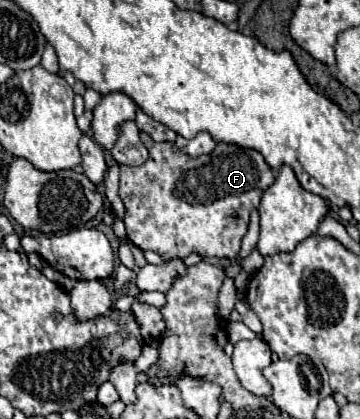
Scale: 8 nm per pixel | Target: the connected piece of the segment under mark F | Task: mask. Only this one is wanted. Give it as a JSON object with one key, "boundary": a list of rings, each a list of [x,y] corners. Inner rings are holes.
{"boundary":[[[141,132],[141,142],[149,150],[149,158],[141,166],[121,166],[119,196],[125,204],[125,228],[127,238],[141,248],[157,252],[165,262],[171,258],[185,258],[191,252],[215,258],[235,258],[241,248],[241,240],[247,232],[249,214],[259,206],[263,188],[271,186],[275,176],[263,156],[257,150],[239,148],[233,144],[217,144],[213,154],[191,158],[179,152],[171,142],[153,142],[149,134]]]}

